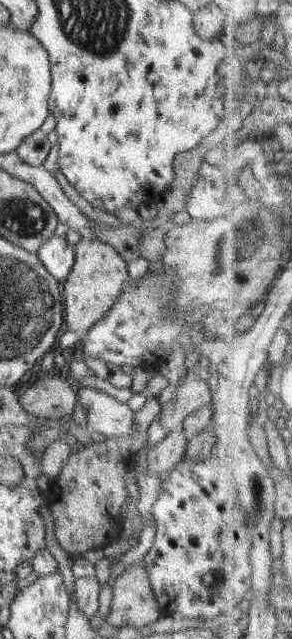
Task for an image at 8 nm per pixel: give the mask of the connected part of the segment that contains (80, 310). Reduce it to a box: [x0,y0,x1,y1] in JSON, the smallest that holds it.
[61,237,130,334]

